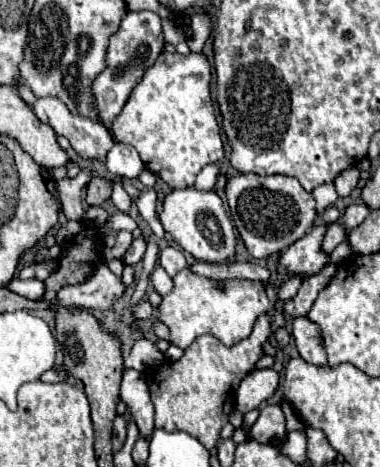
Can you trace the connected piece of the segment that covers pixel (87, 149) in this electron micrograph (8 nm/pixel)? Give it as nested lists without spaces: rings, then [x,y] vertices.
[[[36,98],[32,110],[38,120],[48,124],[56,134],[64,134],[80,158],[102,160],[114,144],[112,134],[102,122],[72,116],[56,98]]]

